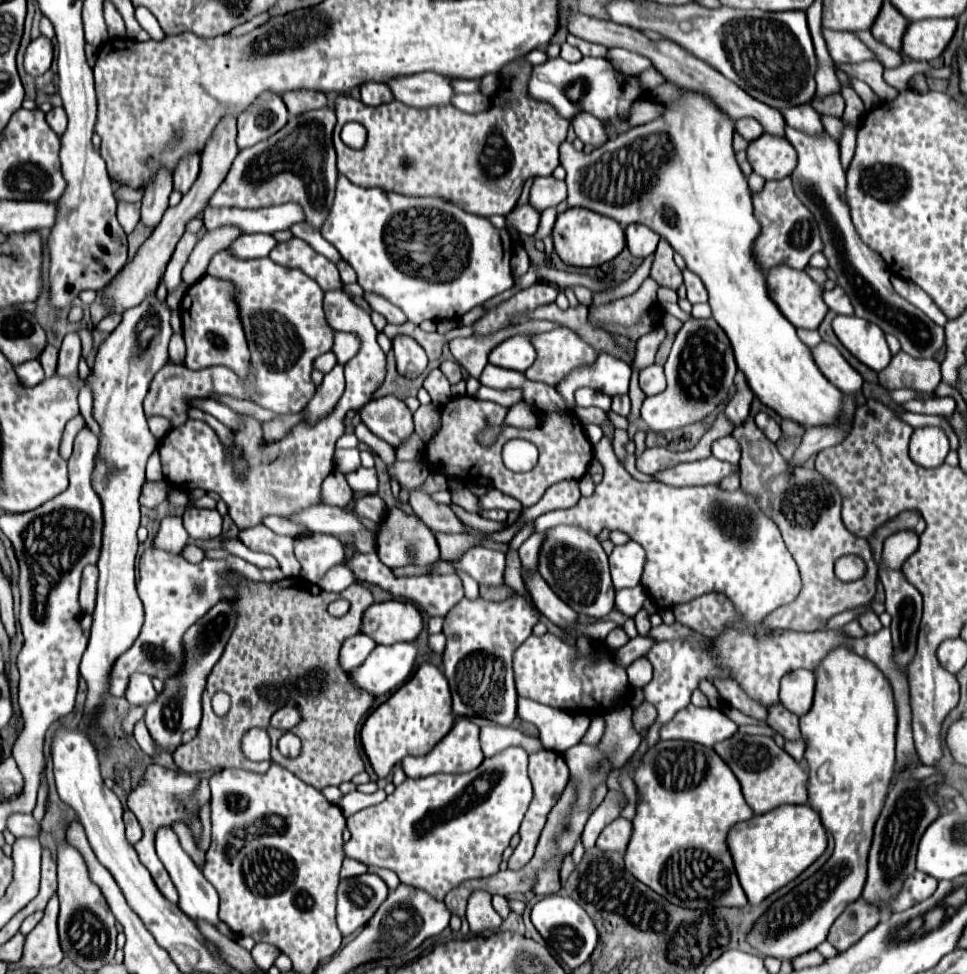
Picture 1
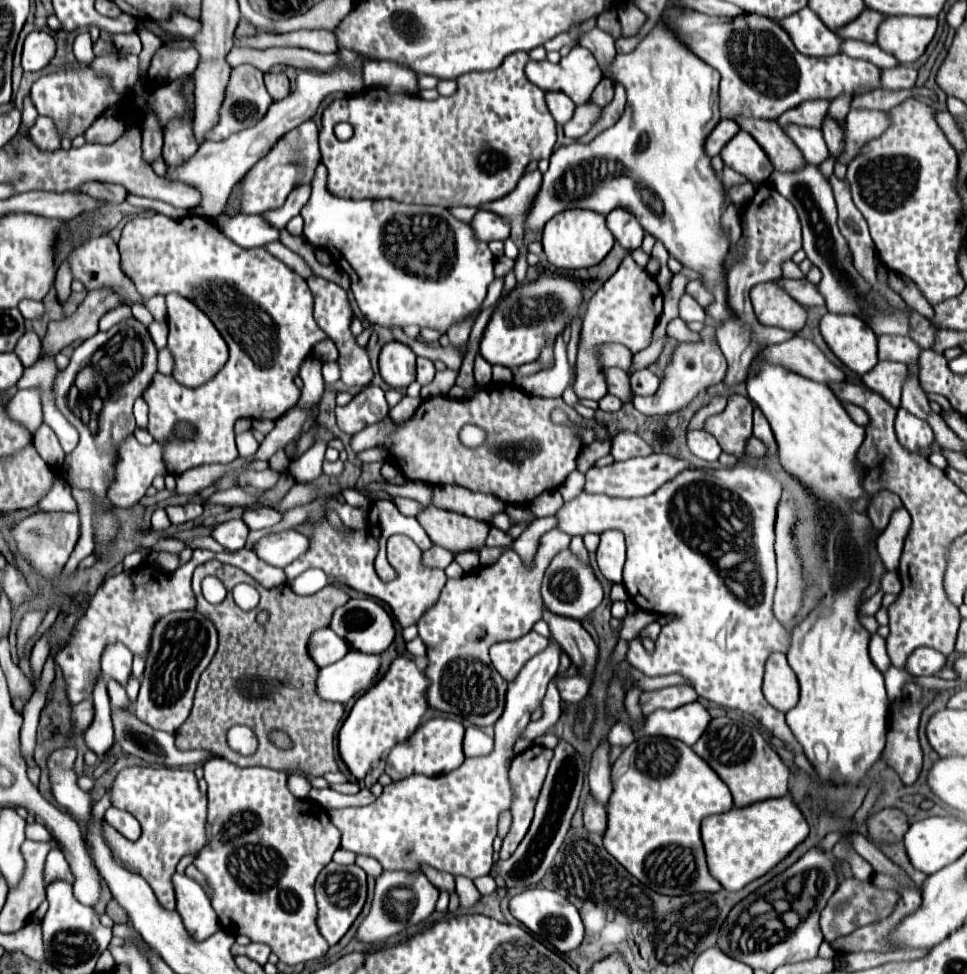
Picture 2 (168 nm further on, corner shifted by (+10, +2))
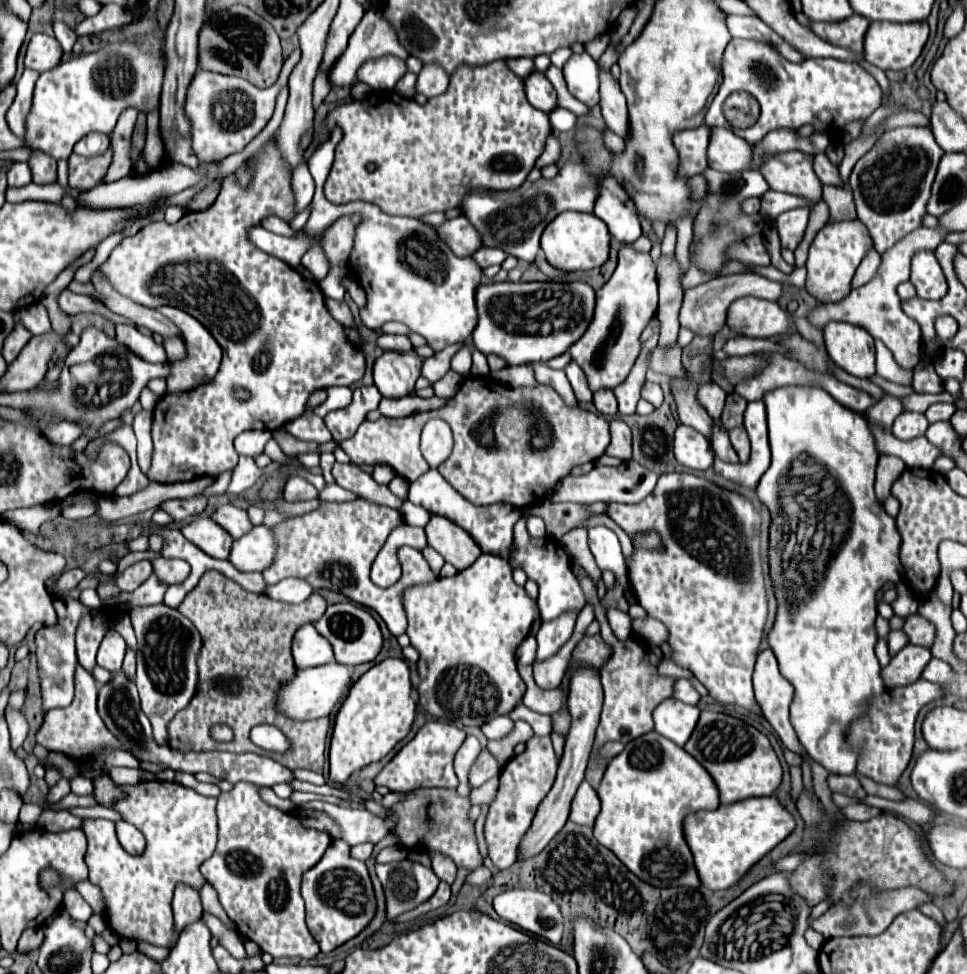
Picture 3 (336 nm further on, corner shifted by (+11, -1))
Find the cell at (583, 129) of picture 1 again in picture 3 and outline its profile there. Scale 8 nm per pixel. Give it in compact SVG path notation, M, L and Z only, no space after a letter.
M534 70L534 74L530 74L530 78L524 80L524 92L534 108L546 114L556 108L556 90L542 72Z

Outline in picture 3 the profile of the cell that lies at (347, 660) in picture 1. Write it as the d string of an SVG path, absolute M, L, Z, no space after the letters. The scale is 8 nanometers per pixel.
M312 624L300 626L300 630L294 634L292 654L294 654L296 668L322 666L322 664L334 660L330 642L326 638L322 638Z

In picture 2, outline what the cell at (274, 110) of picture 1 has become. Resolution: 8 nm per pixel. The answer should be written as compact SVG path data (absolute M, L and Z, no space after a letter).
M251 65L235 67L231 71L231 79L229 79L229 85L227 85L227 93L225 93L225 101L223 101L223 109L221 109L221 119L207 133L207 139L209 141L223 141L233 133L239 133L247 127L253 127L255 123L259 123L259 119L263 119L263 115L267 113L271 103L273 103L273 99L265 89L263 73L255 67L251 67Z

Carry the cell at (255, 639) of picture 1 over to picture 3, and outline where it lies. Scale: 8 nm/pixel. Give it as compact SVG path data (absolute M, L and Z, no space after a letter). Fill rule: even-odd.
M206 572L198 586L182 600L178 610L200 630L202 650L198 656L198 690L186 710L180 710L168 726L168 744L182 752L254 752L274 758L282 766L296 770L306 768L322 772L324 750L330 730L330 718L312 722L292 722L276 712L276 690L284 680L296 672L290 644L298 626L316 622L326 612L326 600L312 594L302 604L286 604L268 598L266 594L252 594L242 590L232 580L218 572ZM218 722L234 730L234 740L220 744L210 738L210 728ZM258 724L272 724L288 738L290 748L282 754L268 752L250 742L250 730Z

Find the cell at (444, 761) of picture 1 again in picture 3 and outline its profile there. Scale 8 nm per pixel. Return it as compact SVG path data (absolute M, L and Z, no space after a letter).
M438 720L426 722L418 734L392 758L392 762L380 770L380 774L374 778L374 784L386 786L390 792L408 792L416 788L456 788L458 778L454 774L452 762L464 738L466 734L452 724Z

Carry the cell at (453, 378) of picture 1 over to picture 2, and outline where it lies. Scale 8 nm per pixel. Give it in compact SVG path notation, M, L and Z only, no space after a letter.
M451 369L437 371L433 383L429 383L421 389L421 397L427 399L427 397L437 397L437 395L447 395L449 389L455 385L455 377L457 377L457 373Z

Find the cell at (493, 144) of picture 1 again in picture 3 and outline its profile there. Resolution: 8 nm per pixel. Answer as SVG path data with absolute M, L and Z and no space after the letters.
M504 60L486 66L460 66L450 76L448 90L428 98L426 104L404 98L394 90L374 90L364 102L350 102L332 110L328 122L330 126L340 126L344 136L336 146L336 158L324 186L326 198L334 204L366 200L386 214L412 218L456 208L470 188L518 188L544 152L546 138L552 130L548 114L530 106L522 78L508 70Z

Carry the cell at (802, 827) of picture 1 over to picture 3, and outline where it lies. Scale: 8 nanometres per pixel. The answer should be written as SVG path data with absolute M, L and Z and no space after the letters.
M774 796L746 798L734 806L718 806L716 810L692 812L684 818L684 838L690 844L700 884L710 890L726 890L734 886L766 852L780 844L792 830L794 818Z

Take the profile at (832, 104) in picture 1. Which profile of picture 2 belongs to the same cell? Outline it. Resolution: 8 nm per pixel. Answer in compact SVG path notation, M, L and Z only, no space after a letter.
M827 115L827 117L823 119L821 131L823 131L823 137L825 137L825 141L827 141L829 153L831 153L833 157L837 157L837 155L841 153L841 147L843 147L843 143L841 143L841 141L843 141L843 131L839 129L837 121Z

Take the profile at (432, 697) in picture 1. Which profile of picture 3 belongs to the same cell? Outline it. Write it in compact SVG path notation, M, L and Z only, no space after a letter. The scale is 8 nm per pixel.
M386 658L350 686L348 696L334 718L334 730L330 738L332 782L346 782L352 772L362 770L370 762L382 760L402 738L408 736L416 714L416 704L410 698L410 690L410 670L400 658Z

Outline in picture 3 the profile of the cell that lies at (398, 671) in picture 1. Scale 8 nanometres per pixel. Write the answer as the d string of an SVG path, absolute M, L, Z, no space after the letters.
M328 662L324 666L314 666L306 670L298 668L294 678L278 688L276 710L290 720L316 720L322 716L330 716L340 704L340 700L348 694L348 688L352 686L350 682L352 682L352 668L342 666L338 662Z

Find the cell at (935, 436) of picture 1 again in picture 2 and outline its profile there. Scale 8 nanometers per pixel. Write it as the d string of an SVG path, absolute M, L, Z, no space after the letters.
M899 409L895 419L895 433L903 449L909 453L921 453L933 445L933 431L929 423L923 423L923 419L911 415L909 411Z

